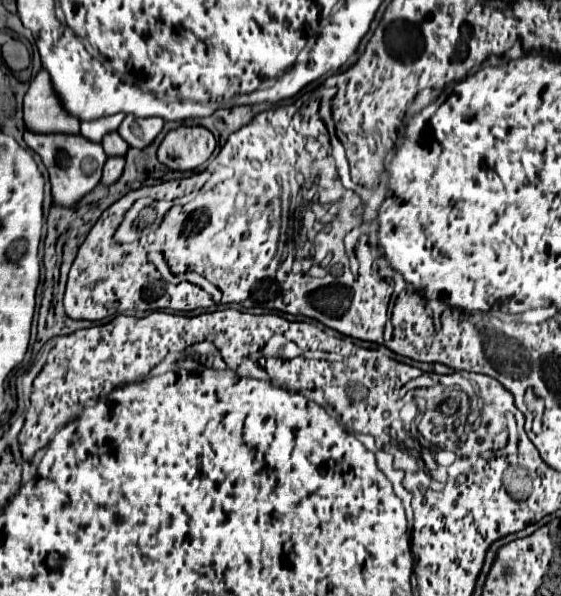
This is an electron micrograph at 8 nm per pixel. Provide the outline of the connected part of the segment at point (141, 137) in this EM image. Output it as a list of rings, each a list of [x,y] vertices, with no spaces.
[[[127,115],[119,127],[119,135],[137,149],[145,149],[147,145],[151,145],[155,141],[155,137],[161,133],[163,129],[163,119],[159,117],[149,117],[149,119],[137,119],[133,115]]]

